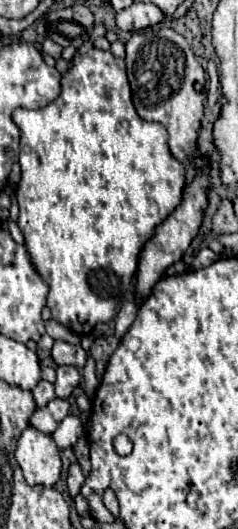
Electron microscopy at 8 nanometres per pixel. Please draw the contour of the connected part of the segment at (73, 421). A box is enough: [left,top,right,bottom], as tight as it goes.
[53,414,83,448]

